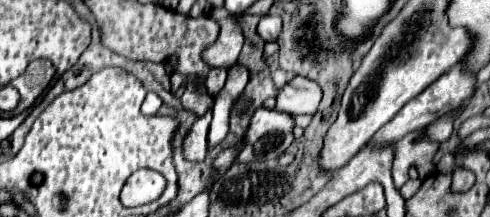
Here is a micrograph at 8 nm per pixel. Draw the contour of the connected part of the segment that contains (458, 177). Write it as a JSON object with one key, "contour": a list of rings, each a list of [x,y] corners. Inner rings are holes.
{"contour":[[[456,169],[452,171],[454,175],[454,181],[452,181],[452,193],[464,193],[464,191],[470,191],[472,183],[474,183],[474,173],[472,171],[464,171],[464,169]]]}

